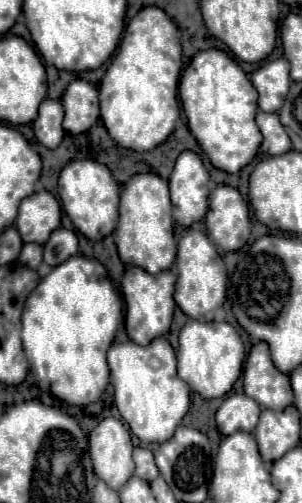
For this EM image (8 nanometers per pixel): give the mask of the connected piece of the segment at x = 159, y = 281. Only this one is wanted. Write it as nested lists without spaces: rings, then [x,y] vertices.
[[[129,266],[125,270],[123,280],[121,280],[123,298],[125,298],[125,304],[127,304],[125,328],[127,328],[129,338],[135,344],[147,346],[147,342],[151,342],[153,338],[159,338],[159,336],[169,332],[171,320],[173,320],[173,310],[175,310],[175,302],[173,302],[175,278],[177,276],[171,270],[165,270],[165,272],[159,272],[159,274],[147,274],[139,266]]]

